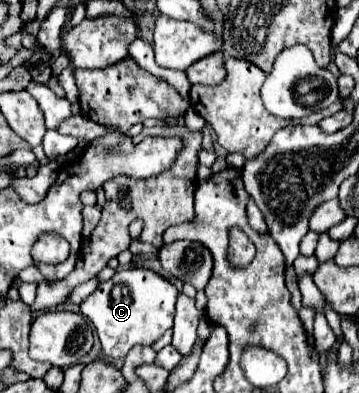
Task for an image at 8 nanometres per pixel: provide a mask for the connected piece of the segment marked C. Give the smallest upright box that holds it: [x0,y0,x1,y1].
[81,268,177,360]

